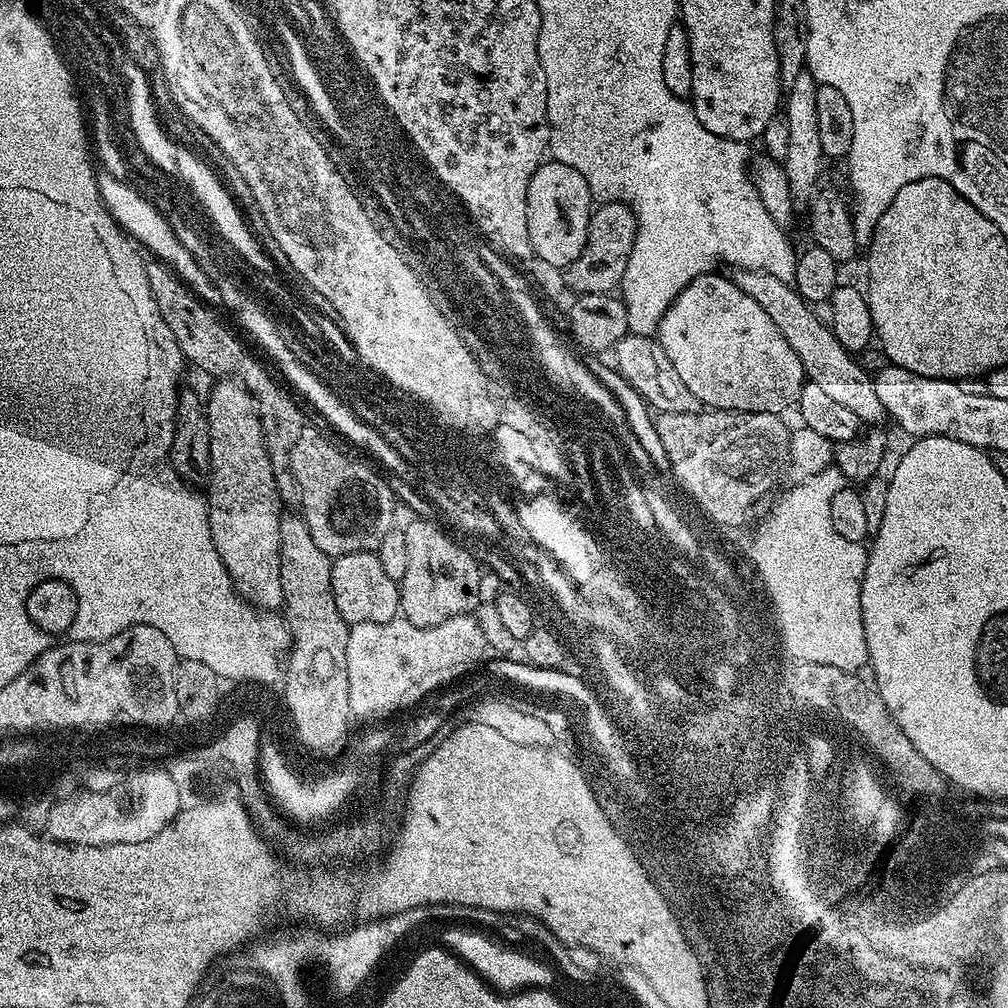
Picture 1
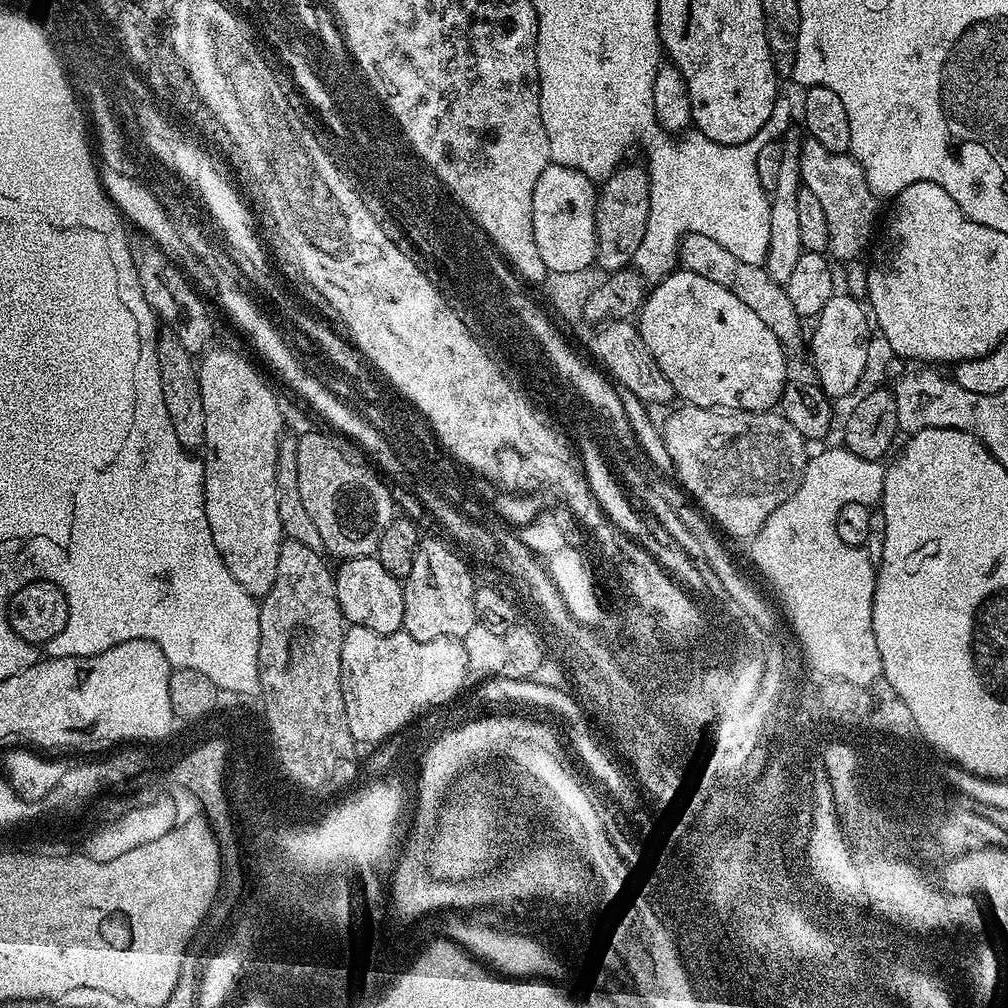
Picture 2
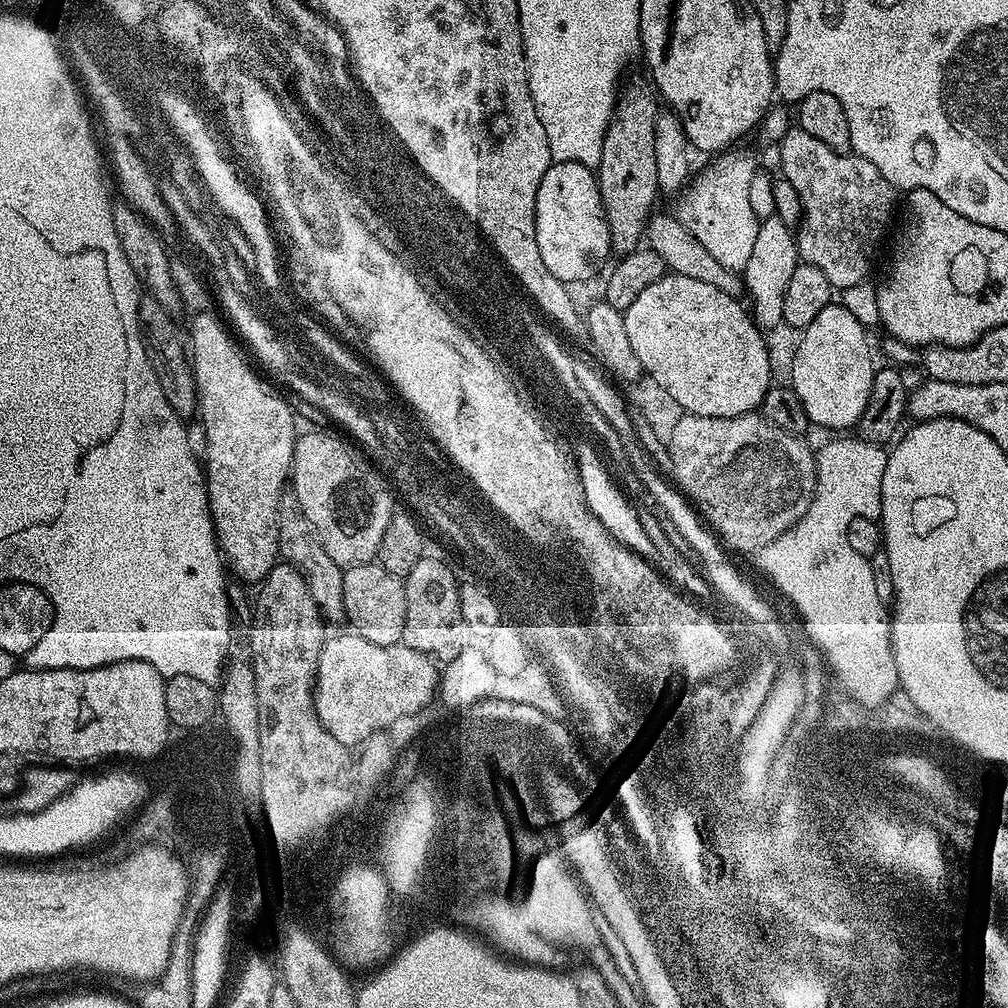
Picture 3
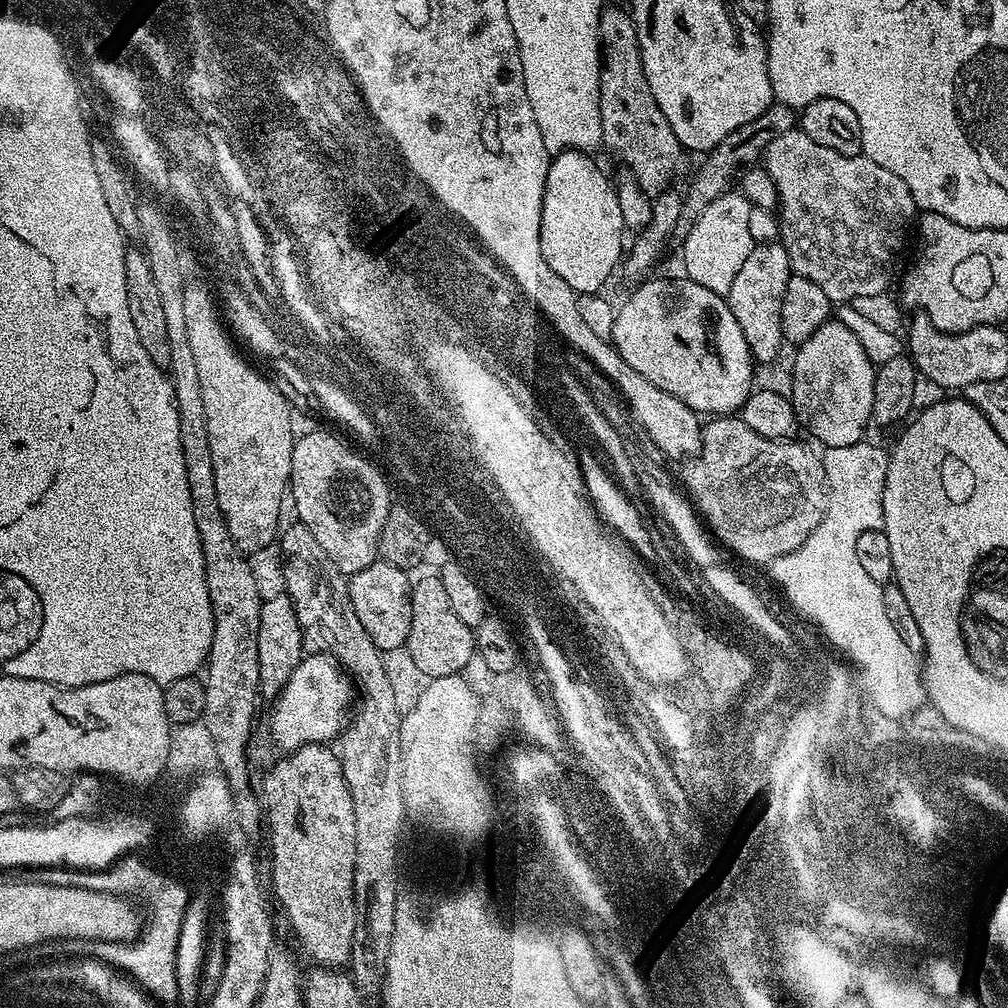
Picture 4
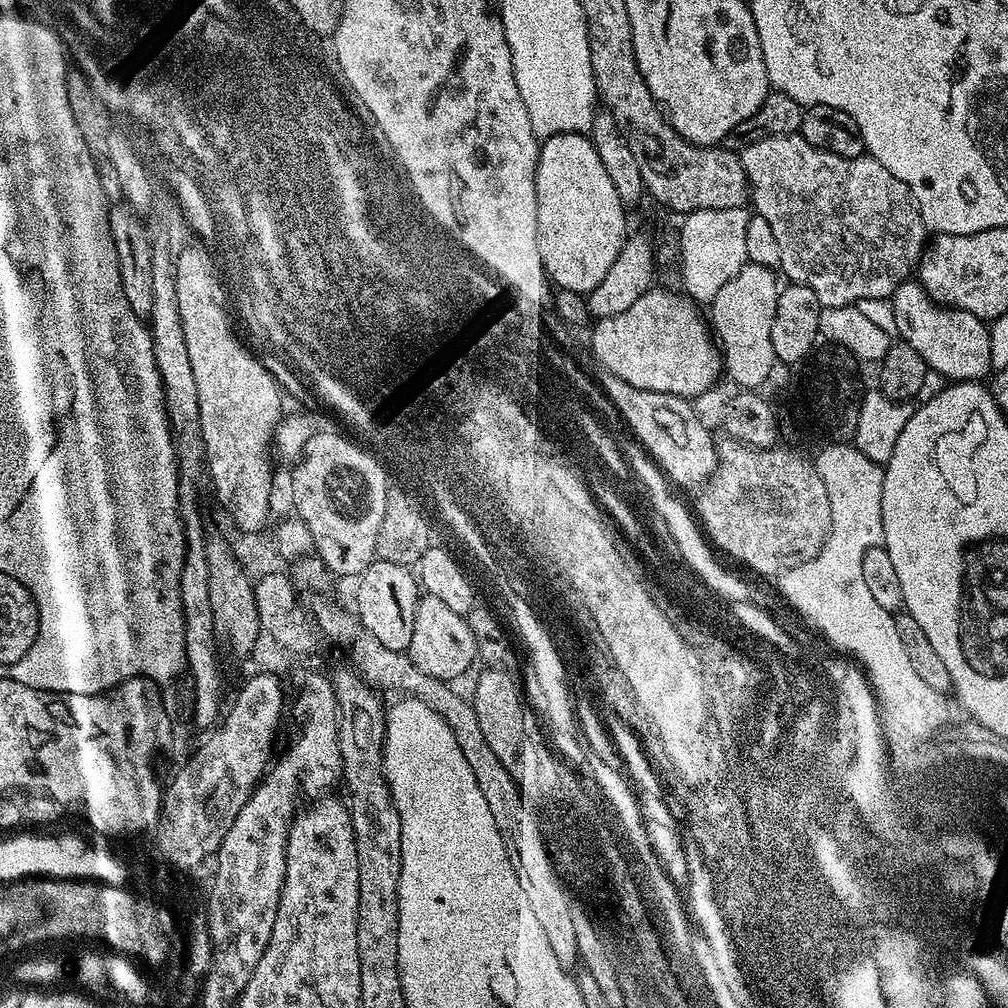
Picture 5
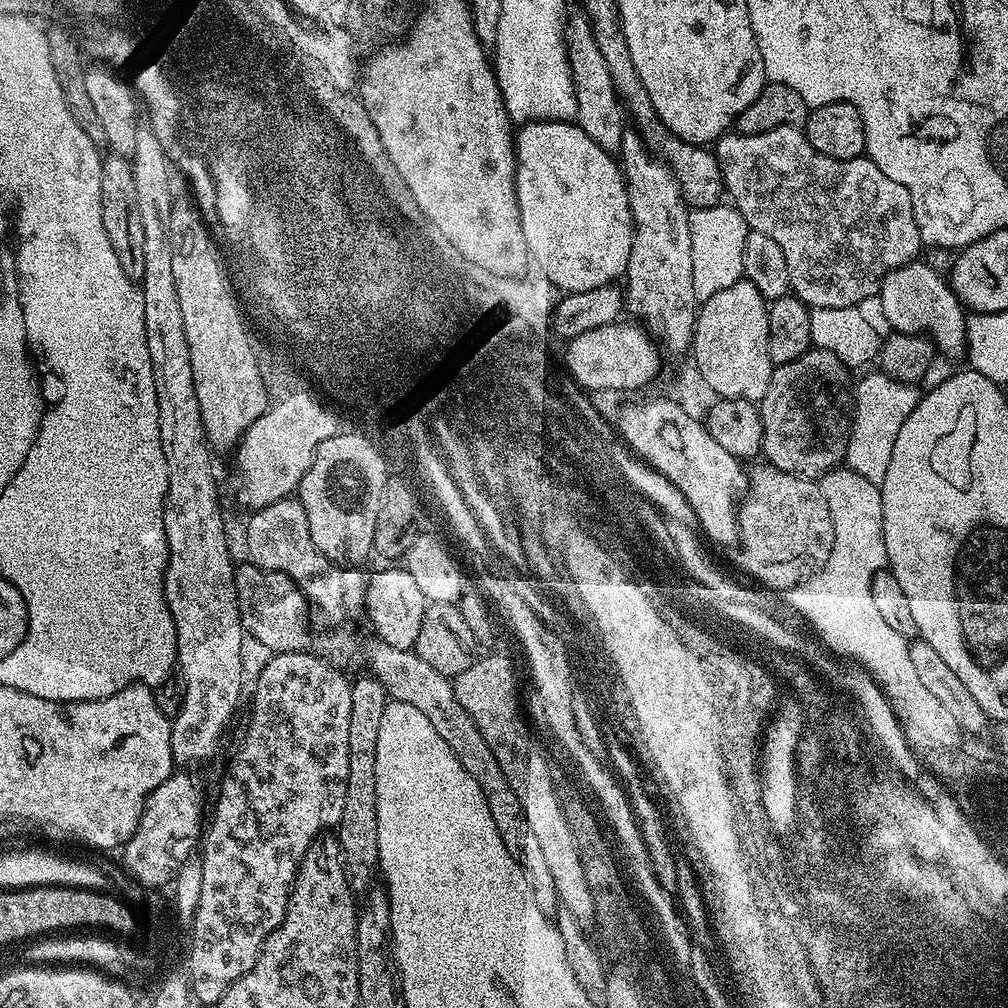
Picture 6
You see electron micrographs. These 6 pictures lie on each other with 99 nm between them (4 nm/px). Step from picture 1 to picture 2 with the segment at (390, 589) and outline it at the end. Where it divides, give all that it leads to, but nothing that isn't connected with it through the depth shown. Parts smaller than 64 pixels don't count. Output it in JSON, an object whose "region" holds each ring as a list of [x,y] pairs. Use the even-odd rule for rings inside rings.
{"region":[[[374,554],[344,560],[341,565],[340,569],[338,567],[335,569],[334,575],[338,606],[342,610],[345,621],[349,625],[357,624],[366,630],[374,630],[374,634],[383,636],[401,631],[404,627],[404,586],[401,577],[390,574],[390,570],[386,570],[386,566],[382,566],[382,562]]]}

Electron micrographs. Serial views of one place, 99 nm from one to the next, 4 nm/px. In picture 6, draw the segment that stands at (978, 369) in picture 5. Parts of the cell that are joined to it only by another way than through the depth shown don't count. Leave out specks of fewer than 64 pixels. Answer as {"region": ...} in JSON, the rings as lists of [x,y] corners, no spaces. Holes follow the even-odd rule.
{"region":[[[923,259],[911,260],[909,264],[898,266],[884,275],[884,281],[880,284],[878,295],[882,300],[883,313],[890,322],[893,332],[905,332],[906,334],[920,334],[927,336],[941,353],[948,356],[960,356],[964,352],[964,343],[968,340],[968,320],[966,309],[952,292],[951,283],[946,282],[928,264],[923,264]]]}

